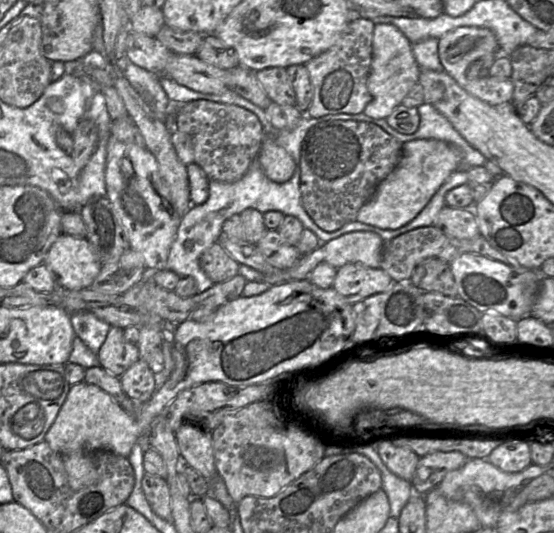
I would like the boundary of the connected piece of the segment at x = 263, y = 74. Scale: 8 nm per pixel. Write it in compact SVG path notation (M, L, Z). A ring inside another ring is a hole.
M270 67L259 70L256 77L272 102L296 106L296 94L286 68Z

